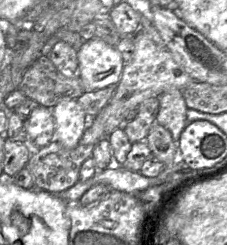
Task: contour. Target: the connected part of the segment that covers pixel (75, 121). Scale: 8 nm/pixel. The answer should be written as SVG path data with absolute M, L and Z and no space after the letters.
M65 99L52 108L54 137L66 149L73 149L79 143L89 119L76 99Z

